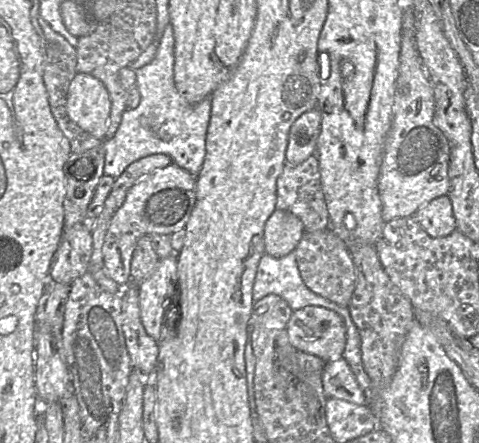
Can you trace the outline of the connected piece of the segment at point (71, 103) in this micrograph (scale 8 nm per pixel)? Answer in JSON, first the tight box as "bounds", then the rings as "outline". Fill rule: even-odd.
{"bounds":[67,73,111,140],"outline":[[[76,73],[67,92],[70,119],[93,137],[103,140],[111,110],[110,95],[103,83],[86,73]]]}

